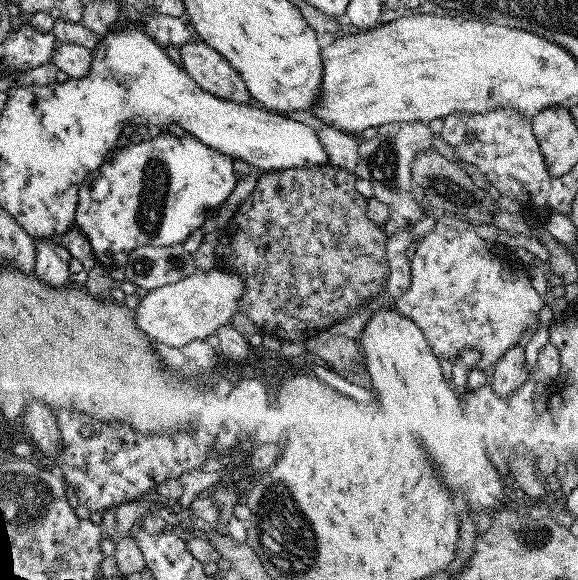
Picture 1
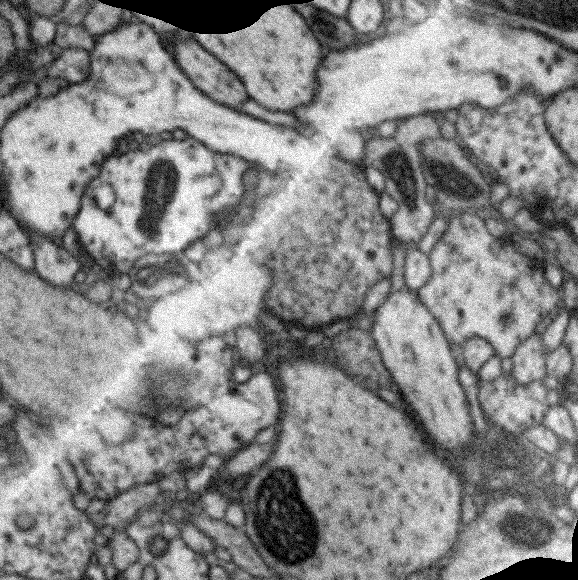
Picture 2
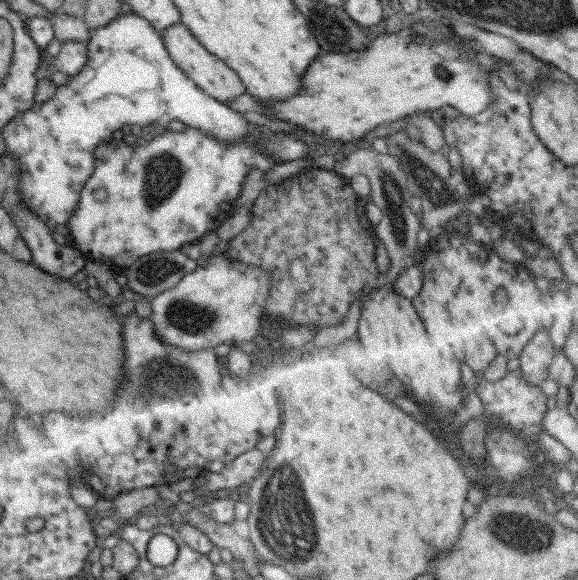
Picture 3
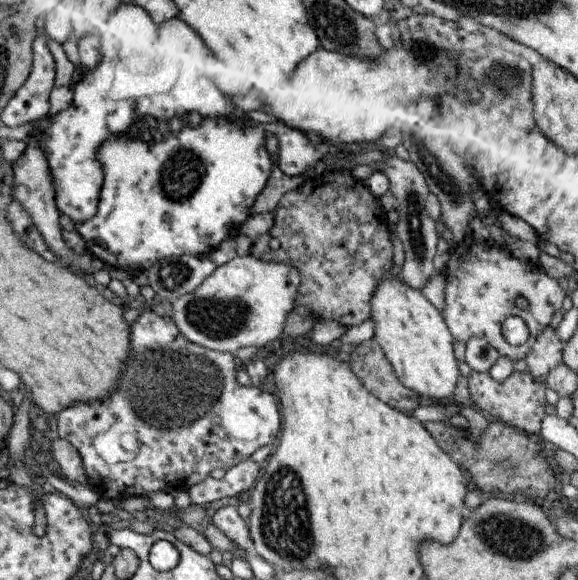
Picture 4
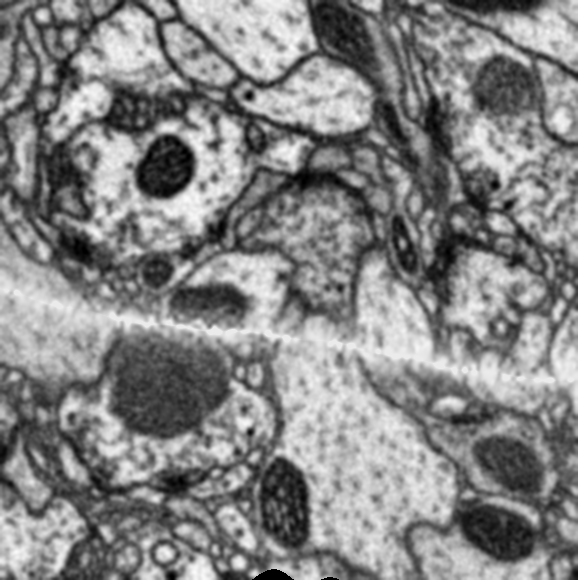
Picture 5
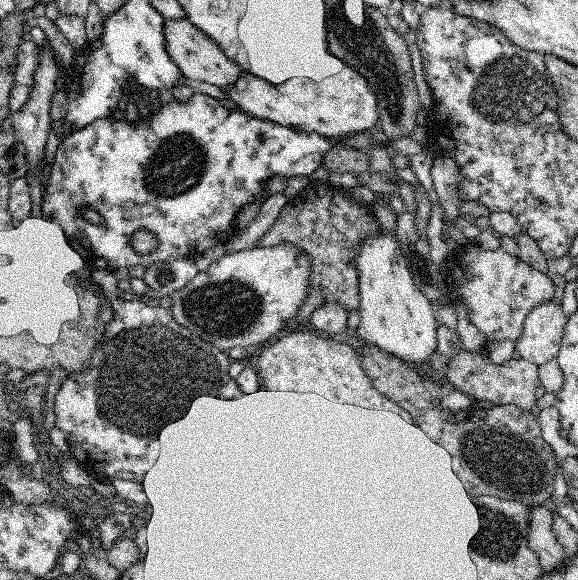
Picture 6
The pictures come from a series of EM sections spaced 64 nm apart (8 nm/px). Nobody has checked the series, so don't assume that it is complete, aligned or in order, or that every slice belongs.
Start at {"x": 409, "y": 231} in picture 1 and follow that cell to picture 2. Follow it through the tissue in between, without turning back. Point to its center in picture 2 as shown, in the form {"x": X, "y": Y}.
{"x": 418, "y": 270}

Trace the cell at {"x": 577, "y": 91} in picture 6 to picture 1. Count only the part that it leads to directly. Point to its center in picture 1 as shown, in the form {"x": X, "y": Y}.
{"x": 555, "y": 131}

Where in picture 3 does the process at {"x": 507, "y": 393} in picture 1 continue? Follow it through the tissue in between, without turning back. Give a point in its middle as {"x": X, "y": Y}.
{"x": 534, "y": 361}

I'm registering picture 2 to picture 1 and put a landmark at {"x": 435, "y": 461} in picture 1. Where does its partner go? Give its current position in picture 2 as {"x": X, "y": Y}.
{"x": 434, "y": 455}

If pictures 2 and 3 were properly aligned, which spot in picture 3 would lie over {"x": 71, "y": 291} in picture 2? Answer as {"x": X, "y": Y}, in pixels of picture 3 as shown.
{"x": 69, "y": 287}

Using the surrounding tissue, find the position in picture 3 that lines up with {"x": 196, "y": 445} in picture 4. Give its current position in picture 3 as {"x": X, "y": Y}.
{"x": 195, "y": 438}

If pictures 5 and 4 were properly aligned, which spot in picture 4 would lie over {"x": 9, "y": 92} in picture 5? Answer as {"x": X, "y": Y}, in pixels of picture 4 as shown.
{"x": 25, "y": 97}

